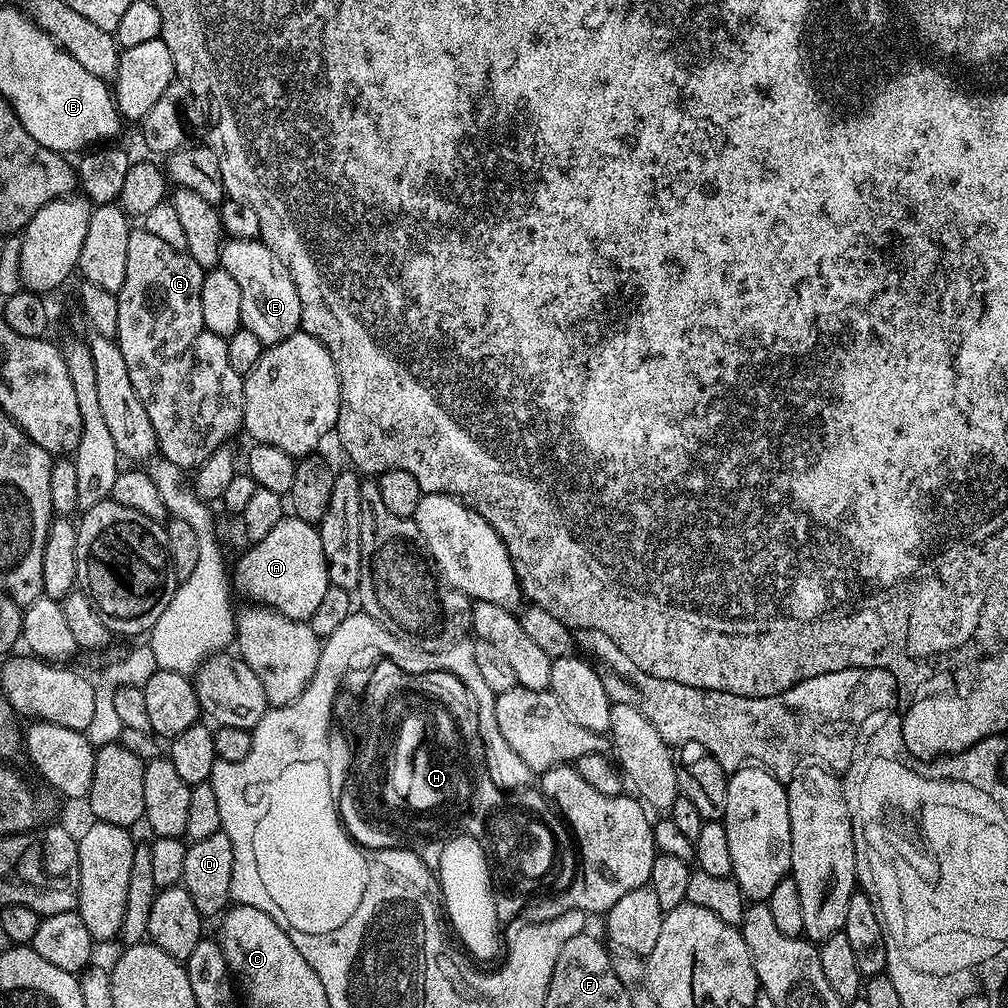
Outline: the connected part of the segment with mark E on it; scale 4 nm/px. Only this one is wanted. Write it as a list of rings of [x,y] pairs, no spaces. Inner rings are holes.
[[[259,238],[250,240],[225,239],[219,249],[219,267],[224,268],[234,278],[234,282],[238,282],[242,294],[243,327],[248,328],[250,334],[258,334],[258,338],[265,346],[282,342],[294,333],[301,331],[302,306],[298,298],[298,290],[290,278],[290,270],[280,261],[280,256],[274,254],[274,250],[270,250],[264,245],[263,240]]]

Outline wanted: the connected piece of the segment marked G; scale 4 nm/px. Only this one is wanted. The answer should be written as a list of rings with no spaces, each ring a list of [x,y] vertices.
[[[136,226],[130,231],[130,242],[126,253],[126,282],[122,282],[122,290],[116,293],[118,330],[114,339],[116,345],[122,350],[122,358],[126,358],[126,370],[130,374],[130,382],[134,386],[138,398],[142,398],[142,406],[146,406],[150,426],[154,426],[159,455],[183,470],[199,468],[202,462],[206,462],[206,458],[210,458],[210,454],[214,454],[214,450],[225,447],[229,443],[228,439],[236,431],[239,433],[244,426],[244,382],[241,373],[236,372],[234,366],[230,366],[227,339],[211,332],[206,326],[206,322],[202,322],[202,282],[205,271],[205,268],[194,262],[194,258],[188,251],[169,246],[166,242],[161,242],[155,234],[150,234],[150,230],[146,230],[143,226]]]

